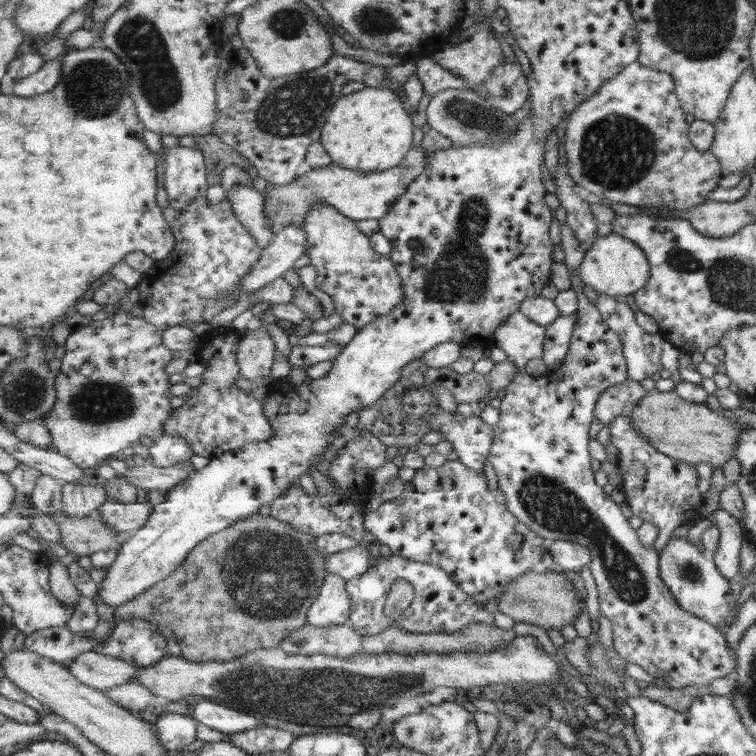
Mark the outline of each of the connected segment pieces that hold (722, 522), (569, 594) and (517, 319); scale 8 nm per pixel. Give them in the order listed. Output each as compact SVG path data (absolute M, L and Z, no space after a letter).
M716 509L711 517L713 525L717 528L718 548L709 554L718 567L719 573L729 580L739 570L739 550L745 540L740 522L728 512Z
M537 568L511 582L511 586L498 600L498 610L516 622L534 624L545 630L561 629L567 624L574 624L587 610L587 602L579 597L575 583L567 575Z
M521 312L511 315L509 318L510 320L498 331L495 342L498 344L497 348L505 352L507 360L511 360L515 364L517 371L523 372L526 370L529 360L543 358L547 328L536 324Z

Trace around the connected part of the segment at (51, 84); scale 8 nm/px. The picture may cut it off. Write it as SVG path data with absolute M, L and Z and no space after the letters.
M61 58L48 62L39 70L26 77L15 80L13 94L21 97L35 97L50 93L63 80Z

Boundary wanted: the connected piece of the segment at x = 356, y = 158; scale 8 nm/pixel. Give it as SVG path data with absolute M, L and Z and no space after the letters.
M365 87L363 90L359 92L343 95L338 102L334 105L334 109L331 111L330 117L328 118L327 124L323 127L323 146L327 149L327 152L331 157L333 157L333 163L336 165L341 165L343 167L347 167L351 170L359 170L359 171L384 171L396 166L399 166L405 157L408 156L410 150L413 146L413 140L415 140L415 136L413 136L413 130L415 130L415 126L413 125L413 120L411 120L411 112L408 110L408 107L405 102L401 102L401 93L396 92L394 90L386 88L377 88L377 87Z

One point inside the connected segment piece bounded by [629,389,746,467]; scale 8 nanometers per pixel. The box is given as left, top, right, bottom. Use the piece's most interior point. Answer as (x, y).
(684, 430)

